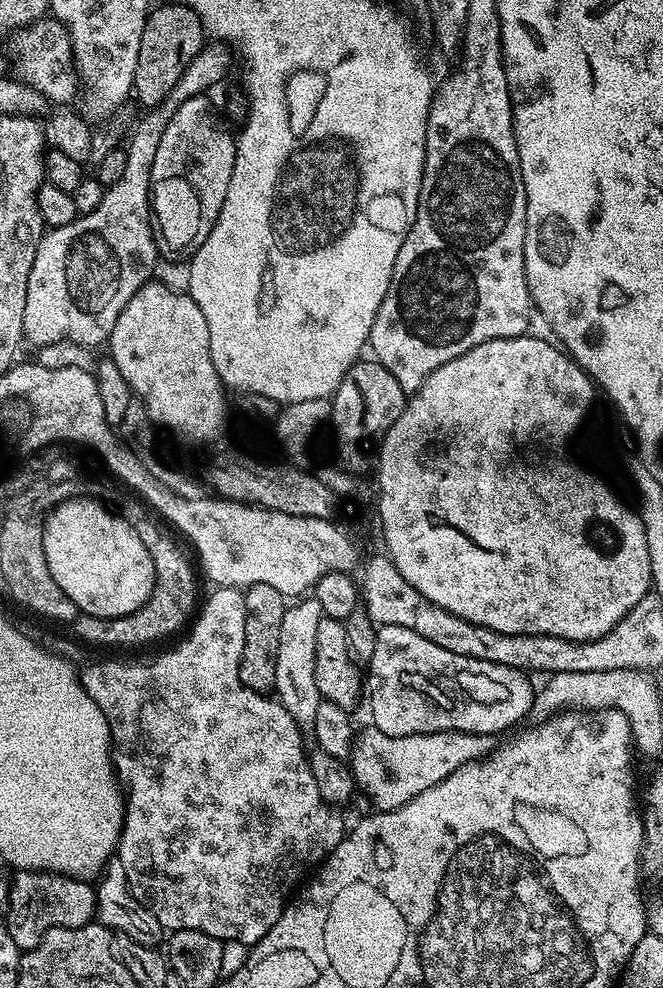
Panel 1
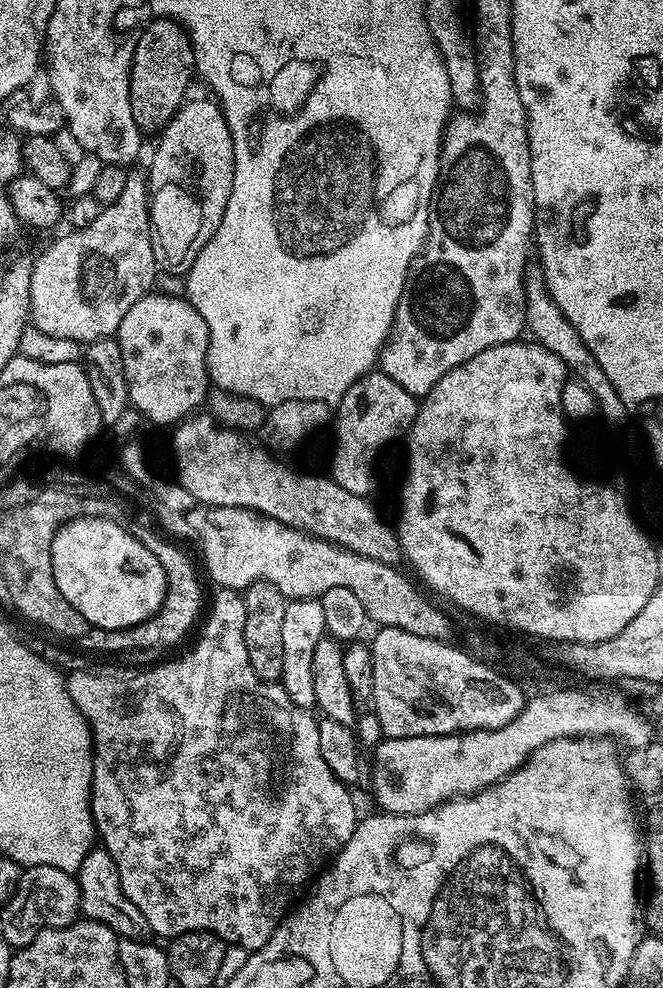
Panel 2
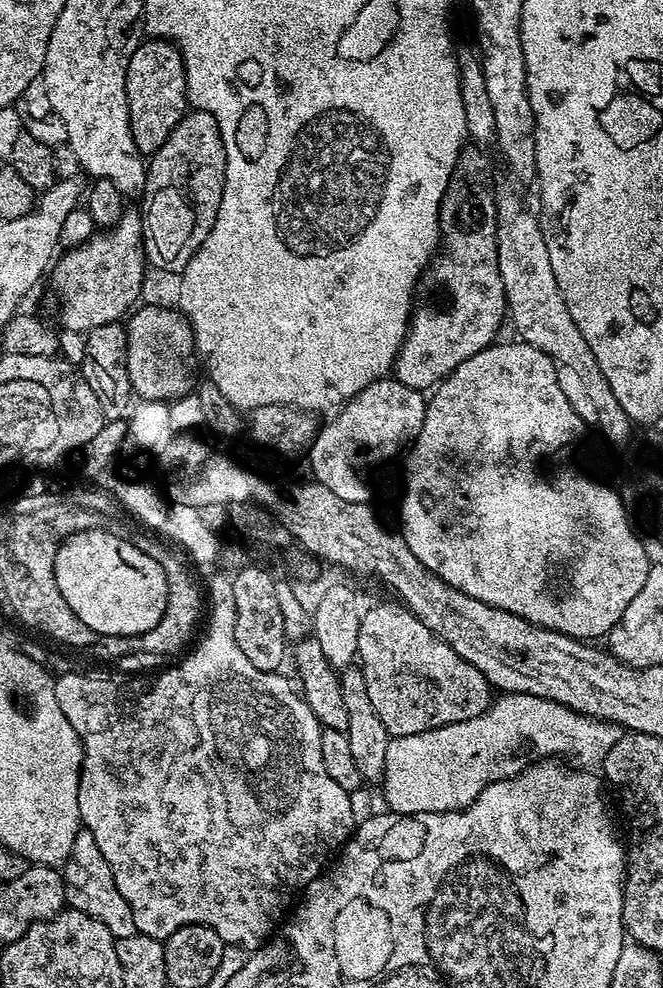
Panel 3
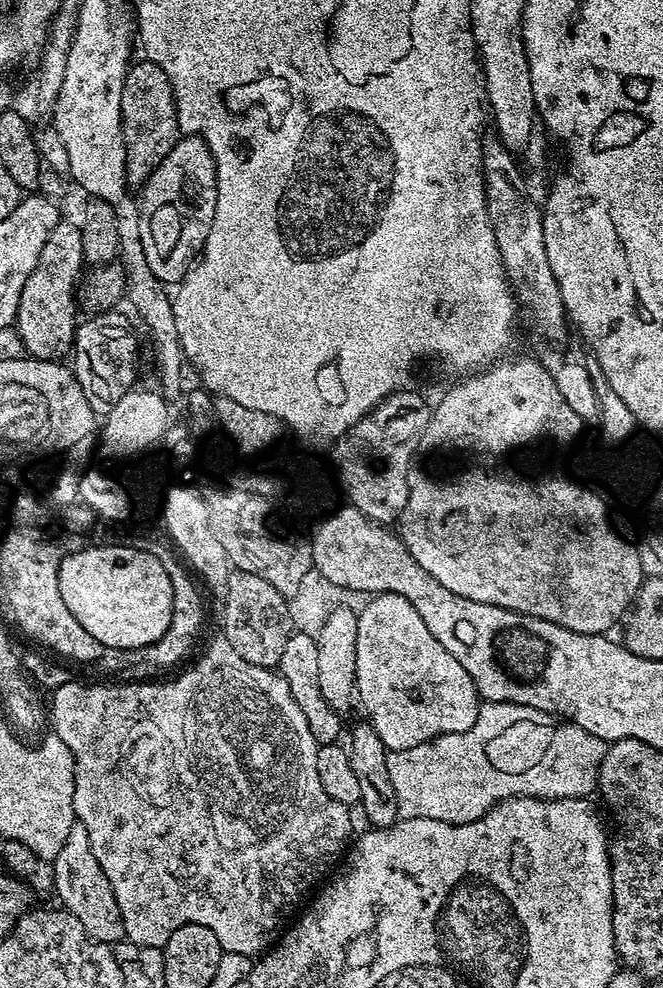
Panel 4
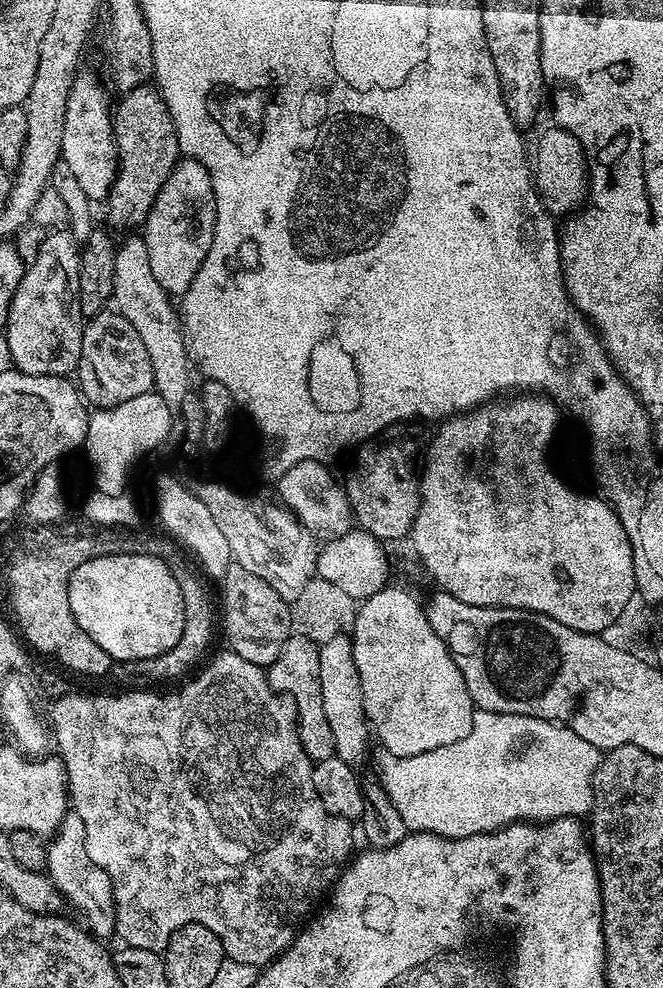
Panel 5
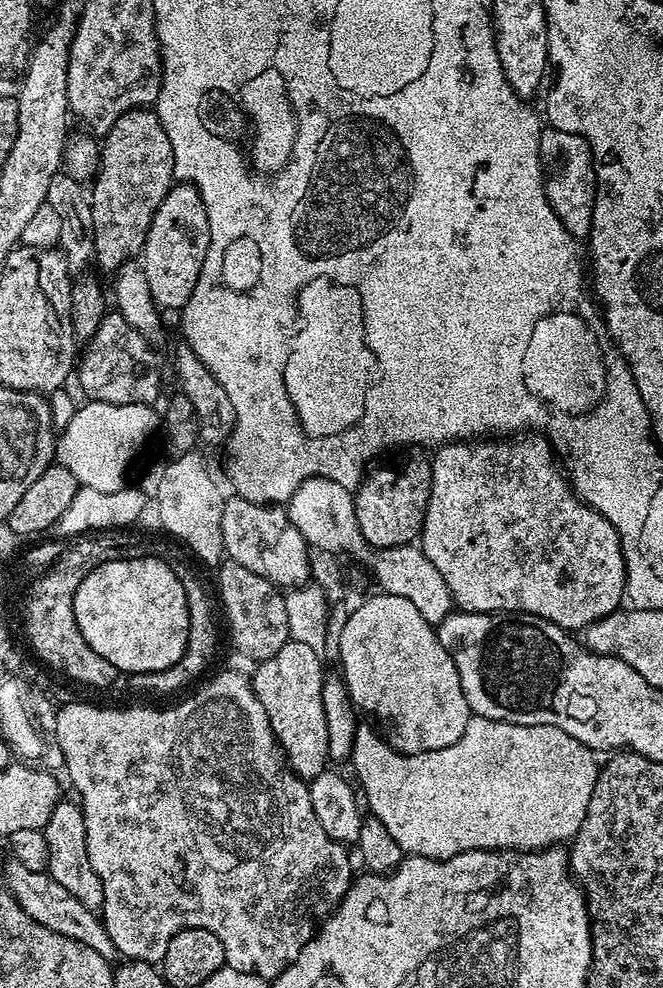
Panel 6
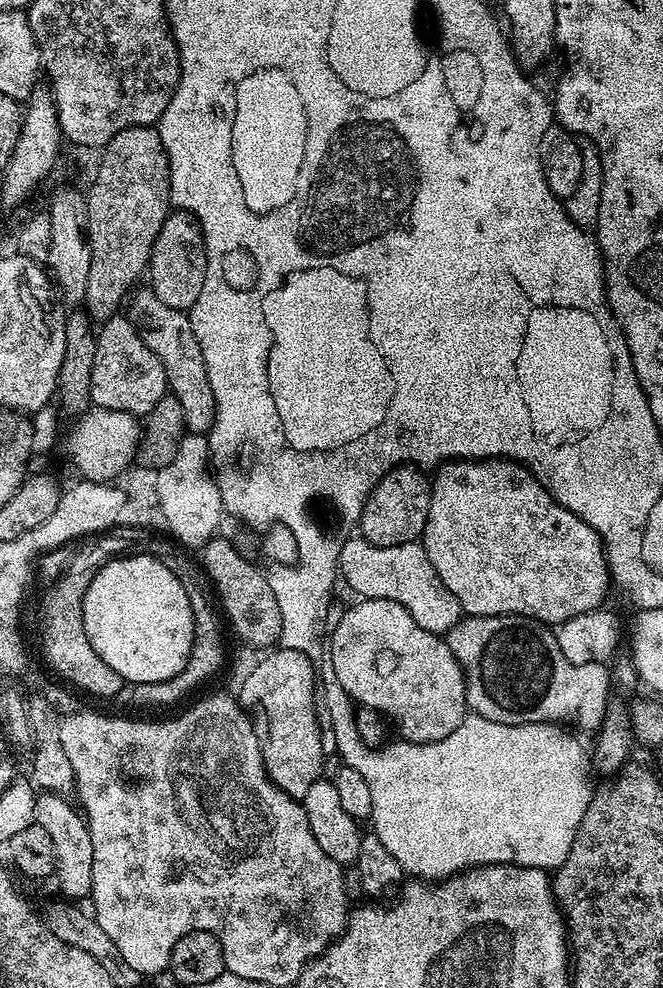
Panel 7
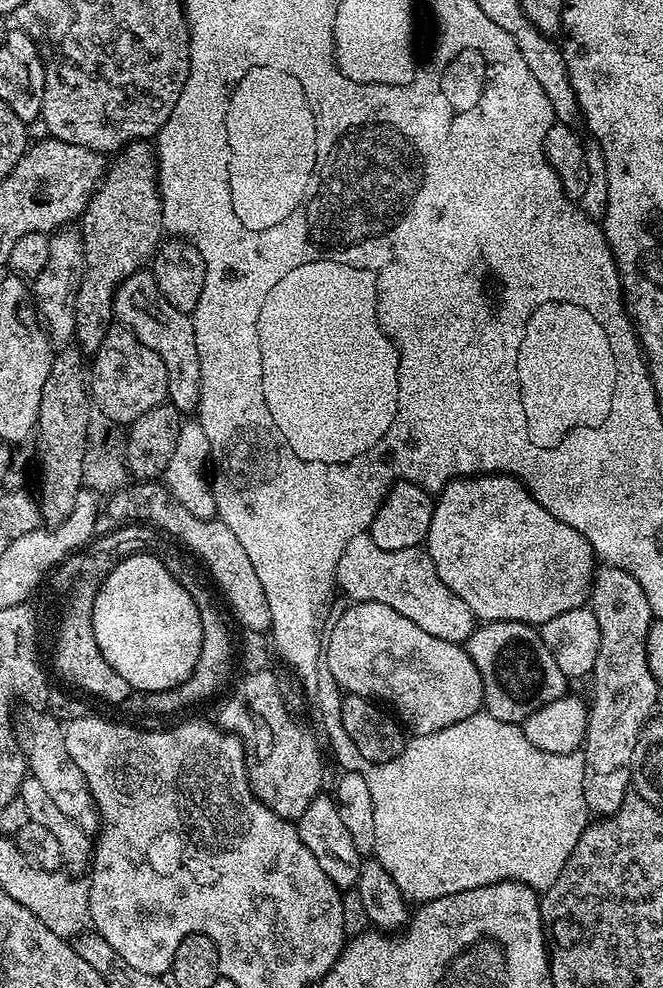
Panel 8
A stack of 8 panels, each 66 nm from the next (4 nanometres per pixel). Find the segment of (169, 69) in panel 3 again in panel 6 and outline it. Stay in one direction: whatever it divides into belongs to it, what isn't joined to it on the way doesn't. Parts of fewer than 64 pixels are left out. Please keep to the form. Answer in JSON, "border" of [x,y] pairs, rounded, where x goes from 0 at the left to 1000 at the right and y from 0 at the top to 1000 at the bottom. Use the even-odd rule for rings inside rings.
{"border":[[[228,108],[204,109],[163,133],[154,142],[149,173],[136,190],[142,221],[143,266],[164,277],[173,277],[193,264],[216,256],[220,239],[232,225],[232,217],[258,192],[265,173],[256,136]]]}

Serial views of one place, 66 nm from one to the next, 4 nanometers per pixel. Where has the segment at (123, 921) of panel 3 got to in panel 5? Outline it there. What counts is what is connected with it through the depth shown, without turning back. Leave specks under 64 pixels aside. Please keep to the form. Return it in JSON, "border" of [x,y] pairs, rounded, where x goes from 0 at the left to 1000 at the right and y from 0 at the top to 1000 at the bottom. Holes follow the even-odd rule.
{"border":[[[104,820],[94,832],[77,843],[72,855],[72,878],[69,886],[78,892],[98,912],[115,918],[122,927],[125,938],[146,949],[175,947],[175,918],[172,917],[172,901],[160,881],[154,877],[142,877],[136,864],[130,864],[130,836],[124,836],[124,828]]]}

